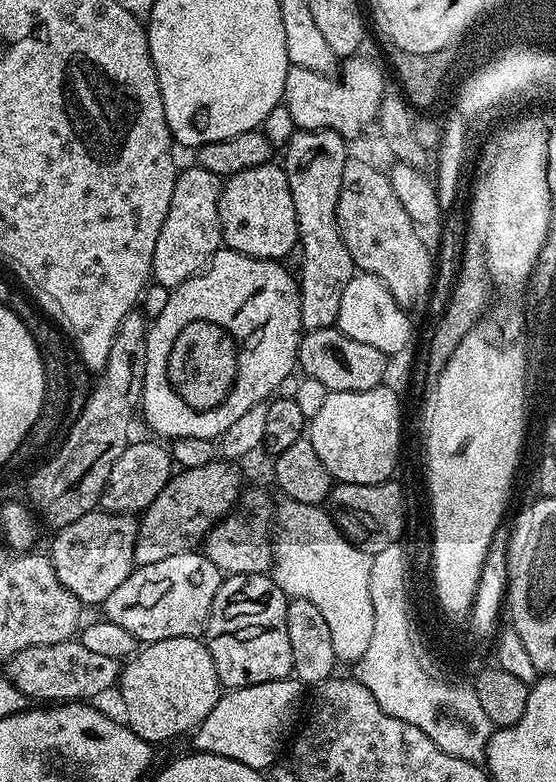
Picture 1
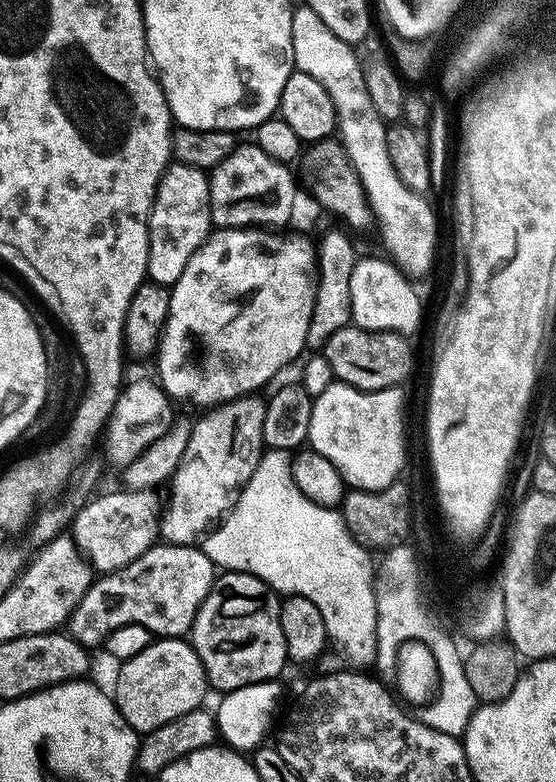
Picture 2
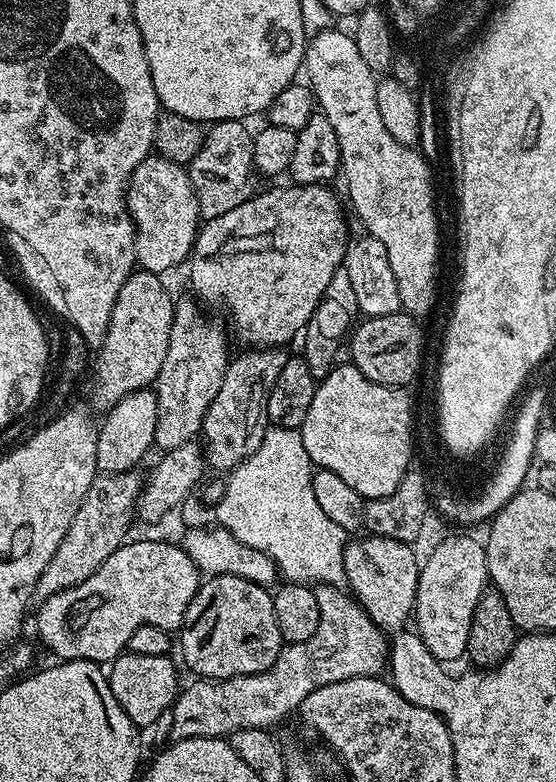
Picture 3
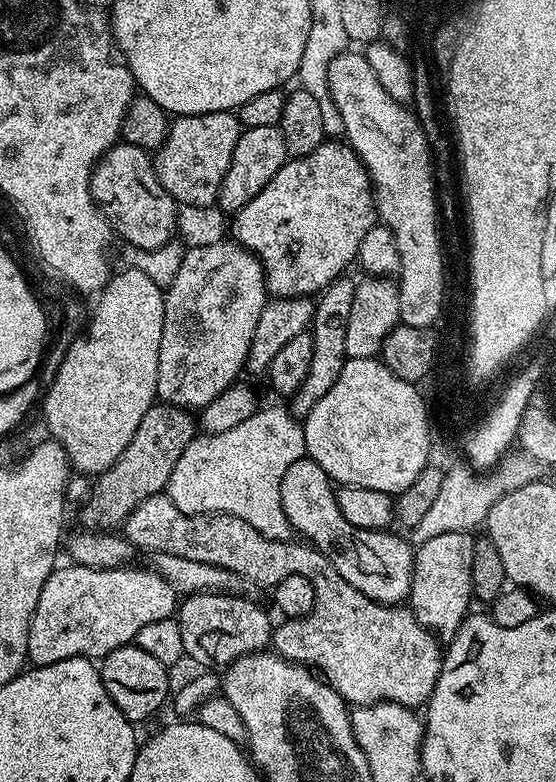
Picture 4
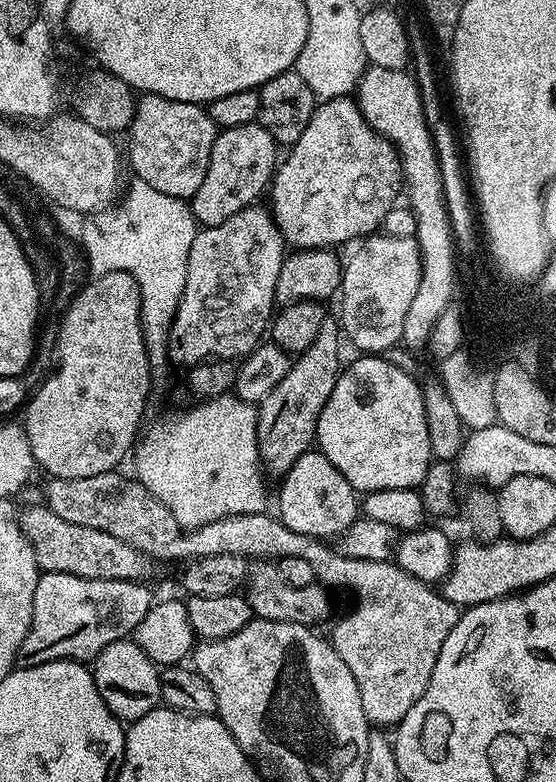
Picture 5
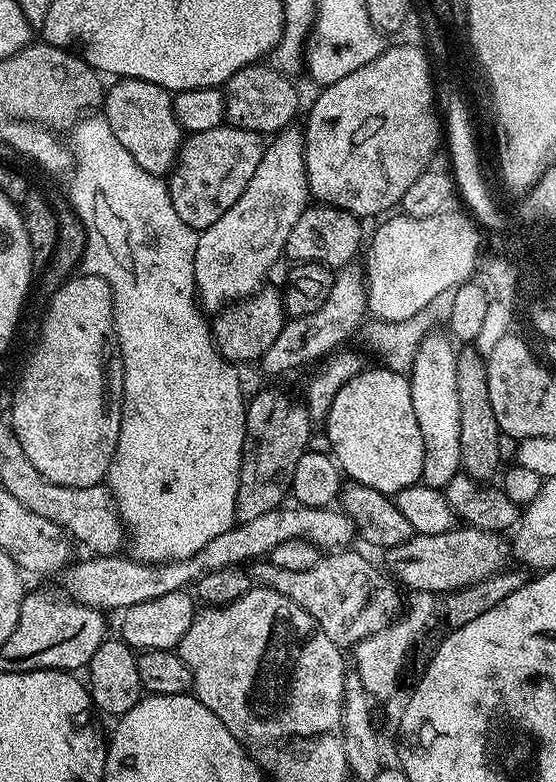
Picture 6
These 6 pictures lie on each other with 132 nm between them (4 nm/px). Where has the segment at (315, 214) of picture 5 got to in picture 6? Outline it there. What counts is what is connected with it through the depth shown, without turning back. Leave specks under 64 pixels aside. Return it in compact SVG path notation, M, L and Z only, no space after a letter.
M400 44L397 48L385 47L380 56L374 58L368 65L362 66L353 73L346 75L341 81L333 84L323 85L319 89L320 97L312 104L308 112L308 125L303 125L304 134L304 165L306 166L306 178L308 179L308 190L313 201L329 208L341 208L352 216L365 218L364 216L376 216L379 212L387 213L395 209L401 203L403 194L409 189L419 176L430 168L436 151L442 148L442 120L438 115L437 93L434 91L432 72L428 69L430 57L423 47L415 48L412 44Z

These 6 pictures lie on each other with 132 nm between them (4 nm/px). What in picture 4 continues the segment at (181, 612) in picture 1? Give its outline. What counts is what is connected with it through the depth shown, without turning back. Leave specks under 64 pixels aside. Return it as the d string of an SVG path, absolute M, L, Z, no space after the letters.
M81 564L67 567L53 568L50 578L46 578L46 586L42 586L42 594L38 594L38 606L34 610L28 635L28 660L33 665L53 664L75 656L103 658L110 654L110 650L118 650L133 643L142 626L149 622L162 622L162 618L172 616L177 611L178 593L174 586L170 586L170 582L166 582L166 578L162 578L162 574L158 574L151 566L125 566L106 570L94 570Z

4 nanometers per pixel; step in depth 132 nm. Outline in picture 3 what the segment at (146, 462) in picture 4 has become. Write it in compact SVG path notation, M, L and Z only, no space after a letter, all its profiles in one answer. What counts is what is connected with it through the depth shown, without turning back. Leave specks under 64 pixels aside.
M131 470L97 475L90 490L86 490L86 498L82 498L82 506L78 506L78 514L74 514L74 522L70 522L70 530L66 530L66 538L58 542L50 566L46 566L42 578L38 578L36 596L41 601L86 582L86 578L90 578L90 574L94 574L94 570L98 570L98 566L129 539L128 527L132 524L132 516L134 520L137 515L142 491L142 476L138 473Z

